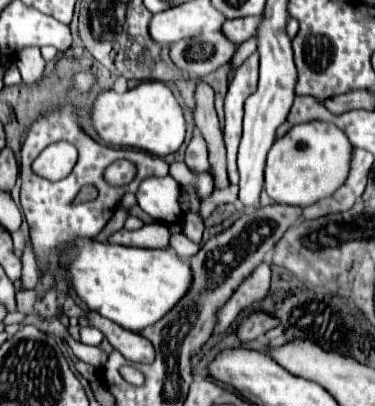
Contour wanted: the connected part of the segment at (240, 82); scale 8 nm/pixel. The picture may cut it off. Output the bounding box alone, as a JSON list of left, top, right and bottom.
[223,51,259,185]

